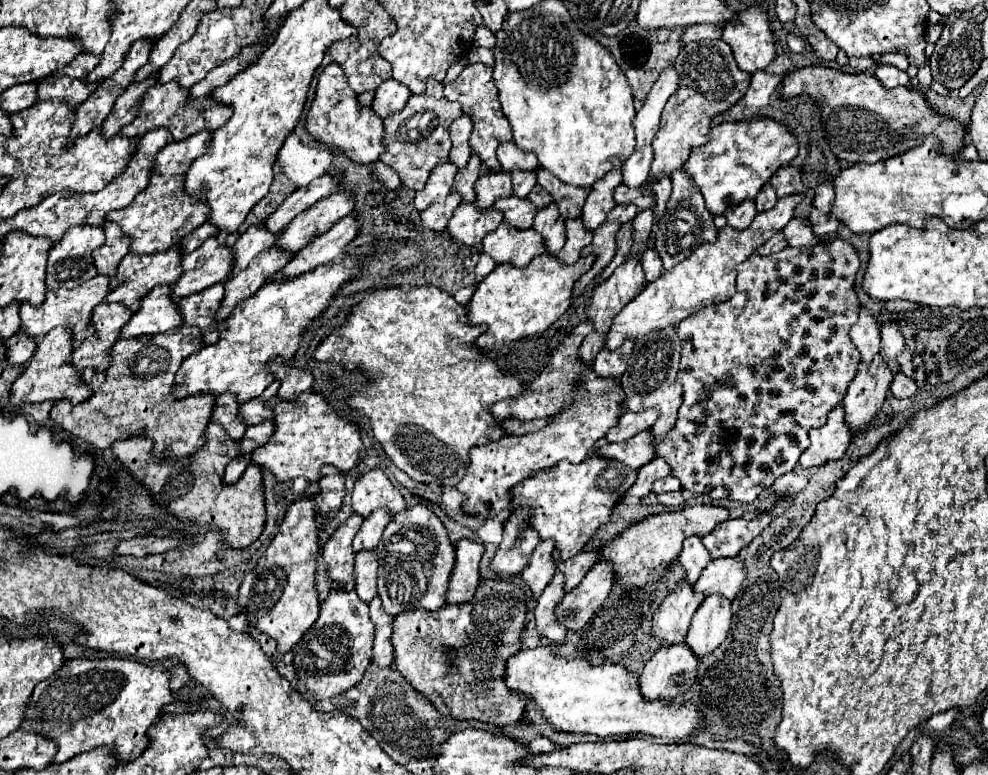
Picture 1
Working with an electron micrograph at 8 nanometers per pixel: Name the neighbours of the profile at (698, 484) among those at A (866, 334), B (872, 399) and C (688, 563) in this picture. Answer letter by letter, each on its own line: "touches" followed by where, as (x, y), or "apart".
A: touches (850, 336)
B: touches (850, 382)
C: apart

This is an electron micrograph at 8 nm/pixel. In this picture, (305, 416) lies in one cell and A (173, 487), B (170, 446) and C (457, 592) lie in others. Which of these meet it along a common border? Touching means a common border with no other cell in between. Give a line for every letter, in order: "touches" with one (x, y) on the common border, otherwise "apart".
A: touches (257, 465)
B: apart
C: apart

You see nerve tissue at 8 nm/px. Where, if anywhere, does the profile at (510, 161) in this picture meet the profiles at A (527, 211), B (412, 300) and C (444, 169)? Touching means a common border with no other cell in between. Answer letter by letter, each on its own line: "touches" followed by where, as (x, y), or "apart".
A: apart
B: apart
C: apart

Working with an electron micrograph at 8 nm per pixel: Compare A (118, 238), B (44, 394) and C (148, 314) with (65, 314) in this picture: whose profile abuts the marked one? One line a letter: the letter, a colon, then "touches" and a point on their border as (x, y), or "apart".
A: touches (108, 277)
B: touches (58, 327)
C: apart

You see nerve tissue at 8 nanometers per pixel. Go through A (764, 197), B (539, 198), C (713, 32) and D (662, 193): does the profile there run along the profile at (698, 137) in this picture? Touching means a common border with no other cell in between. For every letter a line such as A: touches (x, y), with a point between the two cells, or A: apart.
A: apart
B: apart
C: touches (701, 40)
D: touches (662, 175)

